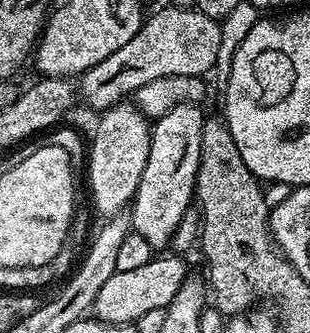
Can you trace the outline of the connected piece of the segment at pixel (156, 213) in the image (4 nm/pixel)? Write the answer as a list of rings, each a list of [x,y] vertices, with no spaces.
[[[182,103],[156,119],[150,131],[148,160],[128,213],[133,233],[144,236],[158,252],[169,247],[176,224],[180,224],[195,201],[194,185],[200,168],[200,132],[204,121],[201,109],[203,107],[195,103]]]

